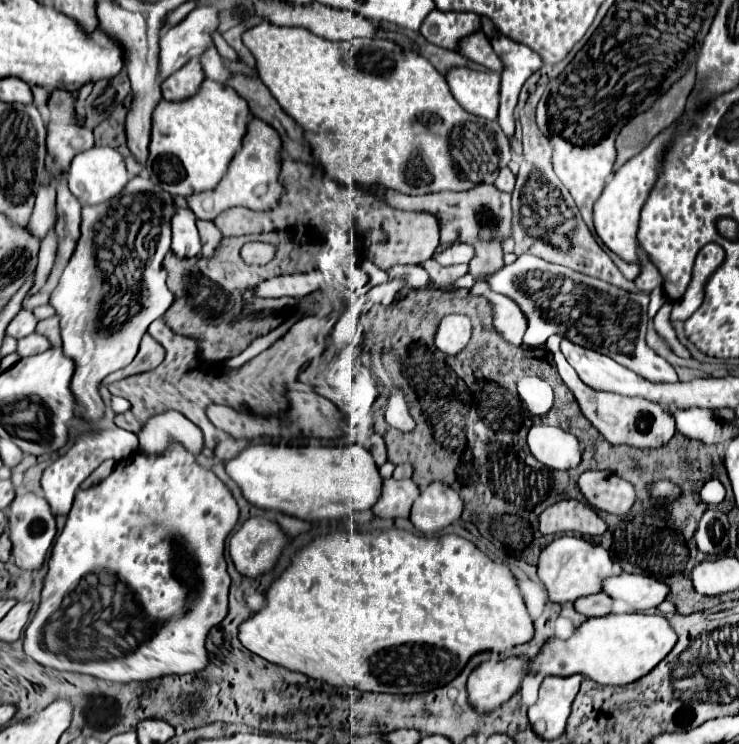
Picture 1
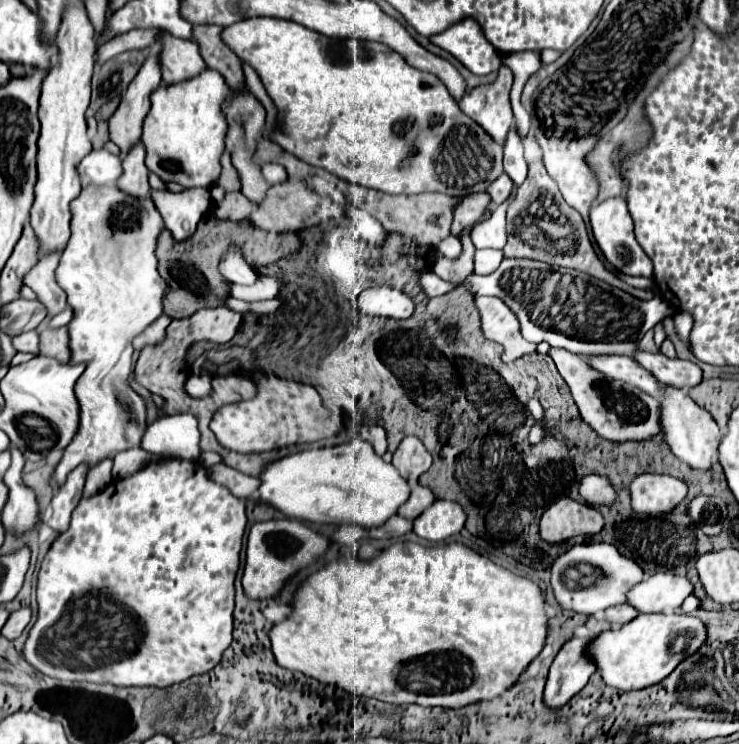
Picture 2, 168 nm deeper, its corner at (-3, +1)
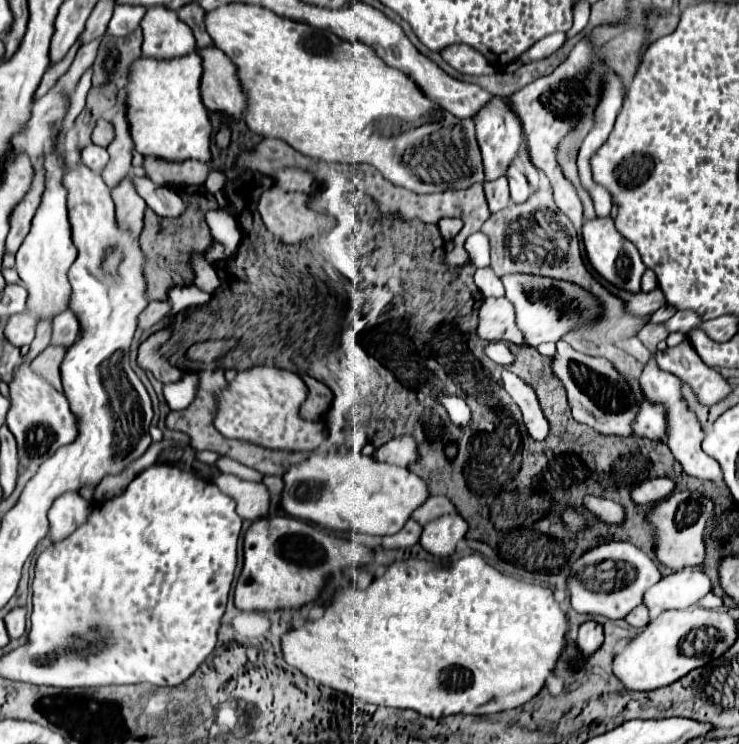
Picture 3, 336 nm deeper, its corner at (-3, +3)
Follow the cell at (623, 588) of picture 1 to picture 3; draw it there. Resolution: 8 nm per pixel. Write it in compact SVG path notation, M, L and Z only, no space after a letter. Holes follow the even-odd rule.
M684 568L664 576L656 586L652 586L648 594L644 594L644 604L652 616L658 616L664 610L688 608L708 592L712 592L710 578L698 568Z

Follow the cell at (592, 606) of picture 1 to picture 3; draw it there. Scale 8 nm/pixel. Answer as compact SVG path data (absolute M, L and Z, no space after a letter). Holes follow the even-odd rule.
M640 604L636 610L632 610L632 614L628 614L628 620L626 620L632 628L644 628L648 626L650 622L650 616L648 616L648 608L644 604Z

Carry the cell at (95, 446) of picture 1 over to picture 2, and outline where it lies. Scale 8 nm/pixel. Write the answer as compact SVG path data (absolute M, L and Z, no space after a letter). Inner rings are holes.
M80 464L78 468L74 468L66 482L62 486L56 488L54 496L52 496L52 518L48 520L48 526L54 528L56 532L64 532L70 526L70 516L82 496L82 488L86 482L86 474L88 474L88 464Z

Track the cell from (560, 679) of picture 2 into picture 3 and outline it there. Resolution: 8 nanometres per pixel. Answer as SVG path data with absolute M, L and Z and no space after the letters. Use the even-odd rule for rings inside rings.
M592 620L580 624L580 630L578 630L578 648L580 648L580 652L584 656L590 656L592 652L596 652L602 642L604 642L602 624L592 622Z

